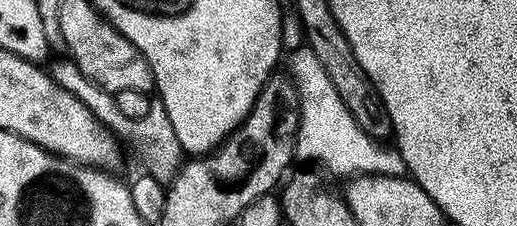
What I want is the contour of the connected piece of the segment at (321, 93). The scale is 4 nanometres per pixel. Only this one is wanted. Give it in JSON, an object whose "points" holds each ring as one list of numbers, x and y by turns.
{"points":[[302,44,300,47,292,49,288,56,289,68,287,70,293,77,300,98,300,124,296,134,294,157,298,161,317,162,329,170,335,169,341,176,345,174,347,174,346,176,379,174,402,177,407,169,401,152,395,146,374,140,355,122,354,116,347,110,347,106,344,105,342,98,339,97,330,75,327,74,327,70,323,67,323,62,316,57,315,52,308,45]]}

